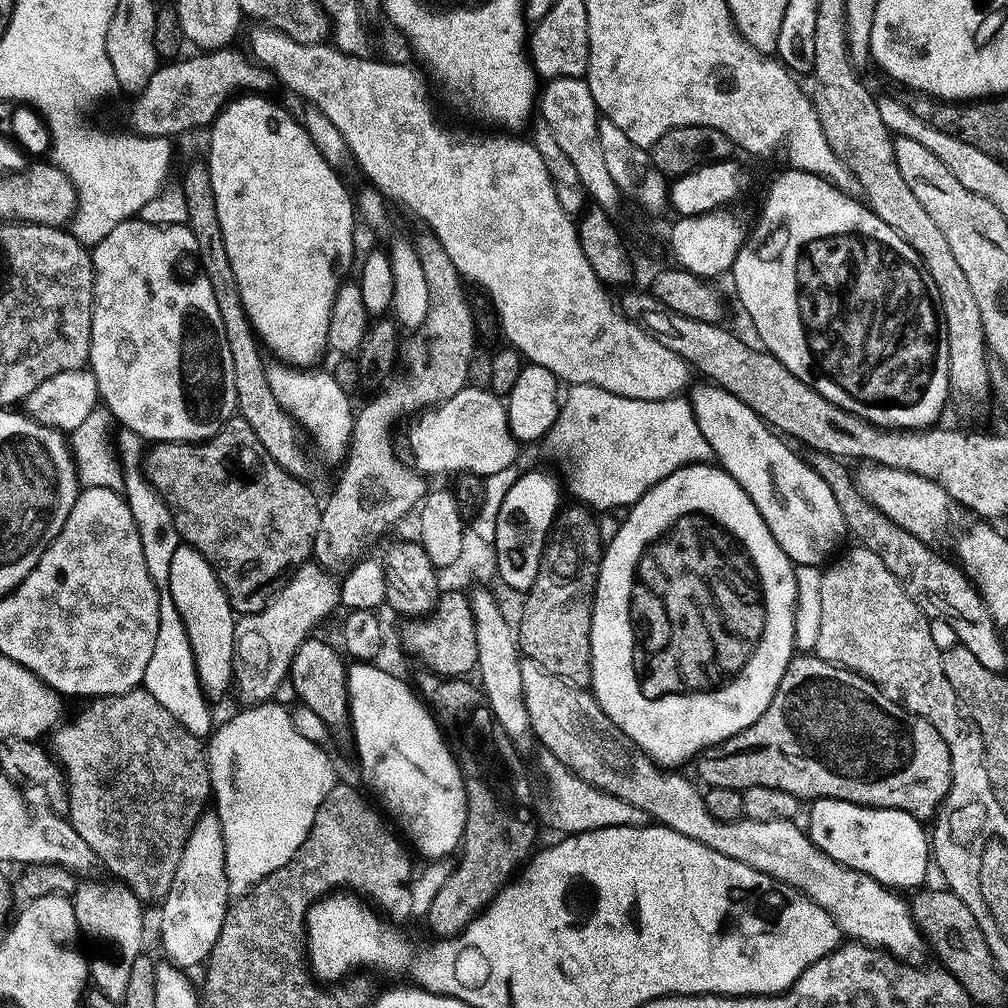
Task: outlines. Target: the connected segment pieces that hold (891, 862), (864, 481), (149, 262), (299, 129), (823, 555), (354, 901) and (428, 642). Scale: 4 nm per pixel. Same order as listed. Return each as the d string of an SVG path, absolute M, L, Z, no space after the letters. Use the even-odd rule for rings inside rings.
M818 800L811 805L811 808L812 843L827 853L831 860L842 865L843 868L852 868L863 876L876 879L888 890L900 890L898 888L920 890L925 887L924 879L928 876L928 864L930 868L930 836L927 831L924 833L925 825L915 816L898 810L863 808L841 800Z
M871 462L865 463L863 467L860 473L855 473L856 487L890 522L929 546L935 545L935 540L943 538L944 531L952 520L954 503L942 486L919 477L918 474L880 467Z
M139 218L127 220L125 224L119 224L101 244L95 245L92 252L92 261L94 262L94 270L96 271L96 285L94 286L94 322L92 323L92 345L90 346L90 371L97 378L103 407L108 410L115 410L114 408L132 408L128 412L127 427L135 432L137 436L148 442L155 442L156 444L204 444L207 440L214 439L231 422L233 416L237 415L238 390L234 382L234 358L230 354L230 342L226 342L226 326L222 326L222 310L218 310L218 302L214 299L214 290L210 286L210 278L204 272L204 267L198 254L198 238L194 238L192 229L183 224L150 225L150 223L144 222Z
M240 94L225 105L223 112L210 128L210 151L208 153L208 169L212 175L214 186L214 198L218 206L218 218L222 222L222 234L226 242L226 254L230 254L230 266L234 266L234 278L238 278L238 290L242 294L242 302L246 314L250 318L252 328L256 331L257 337L262 341L263 347L273 352L277 361L283 362L293 368L301 370L311 369L320 360L323 352L329 351L328 335L330 334L331 312L334 310L336 301L336 263L340 256L348 260L352 256L352 247L356 244L356 224L358 225L357 205L354 198L348 193L344 180L332 169L332 164L320 153L318 145L312 141L312 136L283 108L275 104L272 98L267 95ZM284 292L324 292L324 308L316 308L313 312L299 312L292 304L284 304Z
M701 383L691 389L690 403L702 434L706 434L706 442L710 442L715 463L750 494L750 502L758 506L758 514L770 526L770 534L774 534L778 546L782 546L793 564L800 568L827 565L837 555L836 547L844 536L849 535L834 490L754 410L713 383Z
M329 894L323 900L317 900L316 905L308 911L308 962L312 969L312 975L317 981L332 980L340 982L351 974L355 968L374 968L378 972L404 972L412 964L412 944L400 932L395 932L393 925L375 907L369 906L359 895L356 894Z
M445 591L436 604L436 609L427 618L412 618L400 632L404 648L416 660L421 660L428 667L429 673L445 678L468 678L477 671L479 662L478 634L476 633L475 614L471 599L460 592Z

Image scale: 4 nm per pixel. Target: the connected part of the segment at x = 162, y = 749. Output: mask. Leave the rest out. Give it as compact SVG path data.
M146 690L127 692L124 696L96 698L91 701L91 704L92 708L86 709L81 716L74 717L72 721L69 719L67 722L61 723L51 737L51 740L53 740L50 748L54 753L54 760L63 769L67 779L69 810L71 812L70 820L75 825L77 833L100 856L103 867L108 872L109 870L112 871L117 876L115 879L121 885L127 885L127 888L140 901L149 902L149 900L157 900L157 902L163 902L170 894L171 887L174 885L175 872L179 868L184 847L186 847L188 839L191 838L192 831L197 822L199 822L201 816L205 815L207 808L204 807L207 804L209 807L210 801L214 796L212 769L206 755L205 745L202 743L201 737L187 732L178 722L178 718L174 718L174 714L170 714L170 710L166 710L166 706L162 706L162 702L158 702L158 698L154 698L154 694L150 694Z

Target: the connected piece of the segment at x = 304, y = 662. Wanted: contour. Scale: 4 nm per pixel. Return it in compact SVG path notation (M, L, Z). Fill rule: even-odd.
M309 638L298 650L292 663L290 673L290 688L296 691L297 701L301 705L314 710L322 722L328 727L329 733L340 744L351 745L352 734L352 705L348 702L348 669L344 664L345 657L339 651L335 652L324 640Z

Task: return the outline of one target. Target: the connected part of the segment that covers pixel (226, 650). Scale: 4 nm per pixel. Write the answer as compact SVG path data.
M181 543L180 549L174 554L174 562L170 564L170 592L174 598L174 604L178 606L178 614L182 614L182 622L188 631L200 685L204 687L204 694L209 701L217 702L216 700L222 699L227 692L231 693L234 688L238 613L232 608L230 598L226 594L218 574L210 566L210 562L206 562L206 558L196 548L191 548L189 544Z

